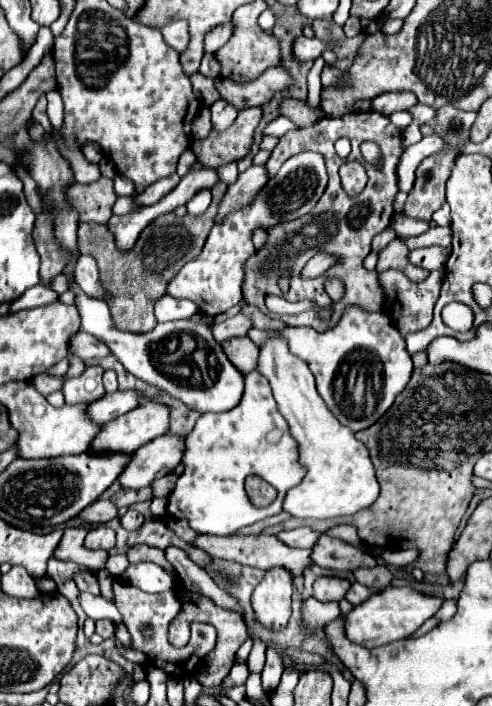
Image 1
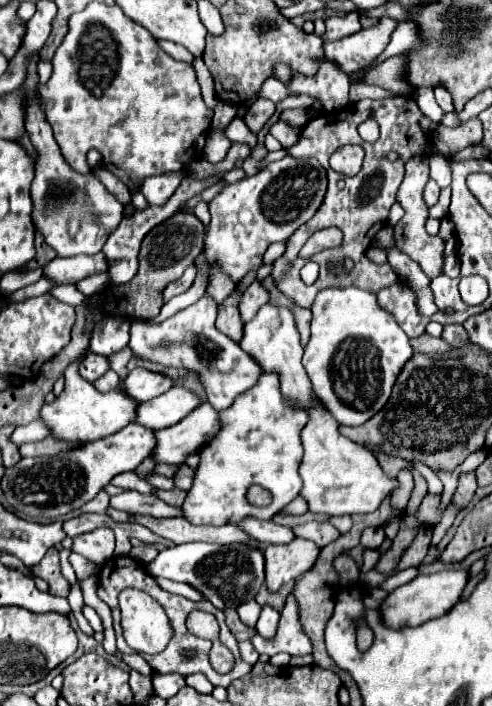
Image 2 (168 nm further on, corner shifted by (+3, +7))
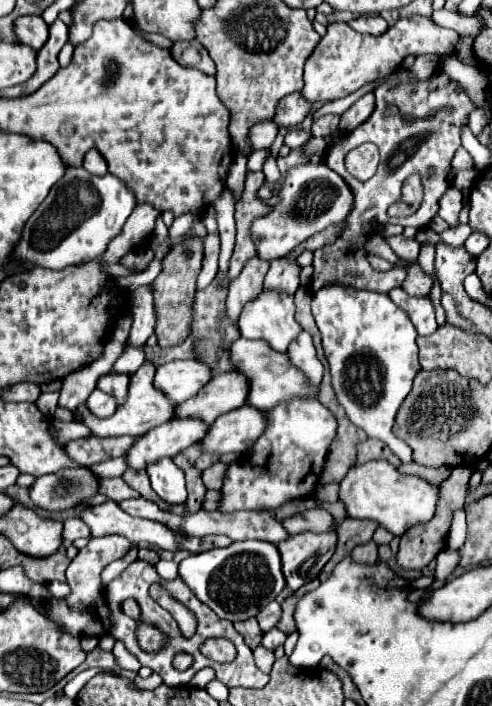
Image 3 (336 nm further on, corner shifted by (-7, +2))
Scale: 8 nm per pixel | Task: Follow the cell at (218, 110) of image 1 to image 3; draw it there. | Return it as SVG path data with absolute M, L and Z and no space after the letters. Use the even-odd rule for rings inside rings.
M272 155L264 161L262 171L264 171L264 175L266 175L266 181L268 181L268 183L278 183L278 181L282 179L282 175L280 175L280 171L278 171L278 167L276 167L276 159L274 159Z

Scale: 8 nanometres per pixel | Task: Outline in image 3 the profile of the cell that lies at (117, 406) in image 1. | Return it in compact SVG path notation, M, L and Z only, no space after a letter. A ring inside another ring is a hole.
M194 359L170 361L156 369L154 387L172 403L182 403L194 397L210 381L210 369Z

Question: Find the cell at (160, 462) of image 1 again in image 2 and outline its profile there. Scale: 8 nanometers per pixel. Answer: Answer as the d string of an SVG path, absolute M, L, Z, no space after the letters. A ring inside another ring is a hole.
M204 402L182 422L156 432L158 446L152 458L156 462L180 464L190 454L198 452L204 444L208 444L208 438L216 436L216 428L220 428L218 412L208 402Z

